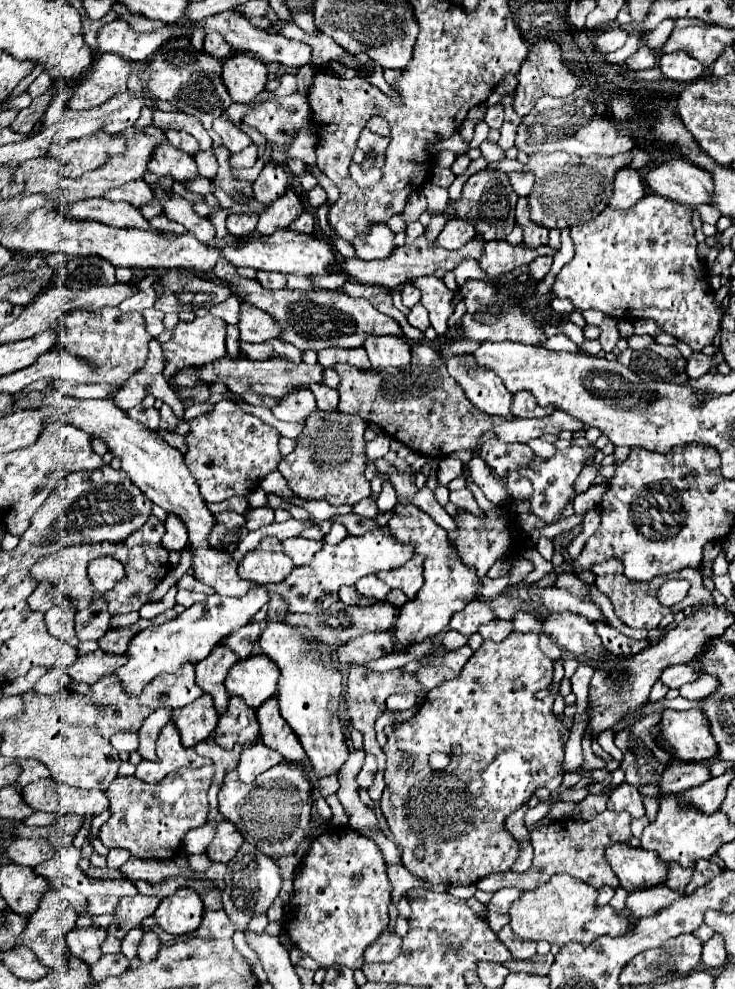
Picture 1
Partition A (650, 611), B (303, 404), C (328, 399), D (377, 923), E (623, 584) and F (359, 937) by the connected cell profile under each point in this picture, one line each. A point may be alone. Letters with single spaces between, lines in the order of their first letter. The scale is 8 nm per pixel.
A E
B
C
D F

